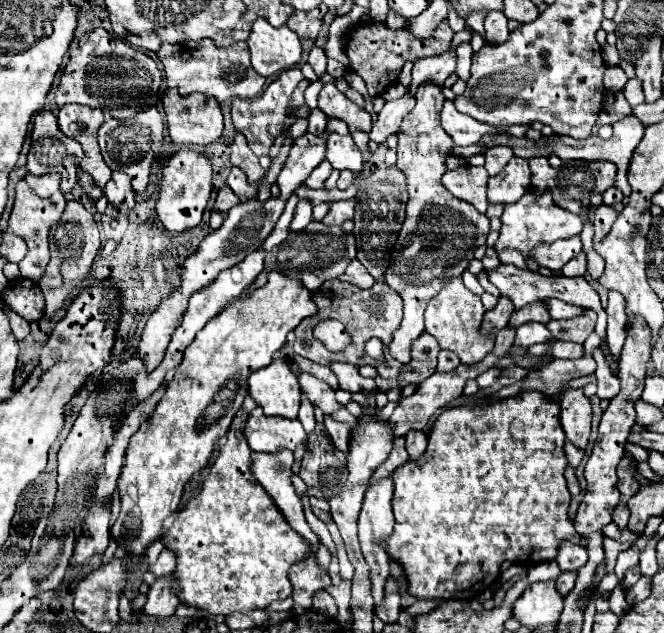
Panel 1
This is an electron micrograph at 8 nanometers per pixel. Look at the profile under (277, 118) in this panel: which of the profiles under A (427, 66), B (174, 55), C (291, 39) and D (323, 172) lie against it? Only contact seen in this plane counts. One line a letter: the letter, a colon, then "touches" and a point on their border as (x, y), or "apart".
A: apart
B: touches (248, 98)
C: touches (285, 70)
D: apart

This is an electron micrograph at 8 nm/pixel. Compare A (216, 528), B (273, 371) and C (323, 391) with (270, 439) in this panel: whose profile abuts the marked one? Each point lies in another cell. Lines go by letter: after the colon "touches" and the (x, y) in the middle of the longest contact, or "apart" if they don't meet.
A: touches (244, 434)
B: touches (275, 415)
C: apart

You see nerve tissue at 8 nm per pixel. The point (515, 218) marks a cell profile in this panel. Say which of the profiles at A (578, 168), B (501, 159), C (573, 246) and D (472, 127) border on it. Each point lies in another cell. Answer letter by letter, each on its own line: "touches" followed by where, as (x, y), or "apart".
A: touches (554, 201)
B: apart
C: touches (548, 243)
D: apart

